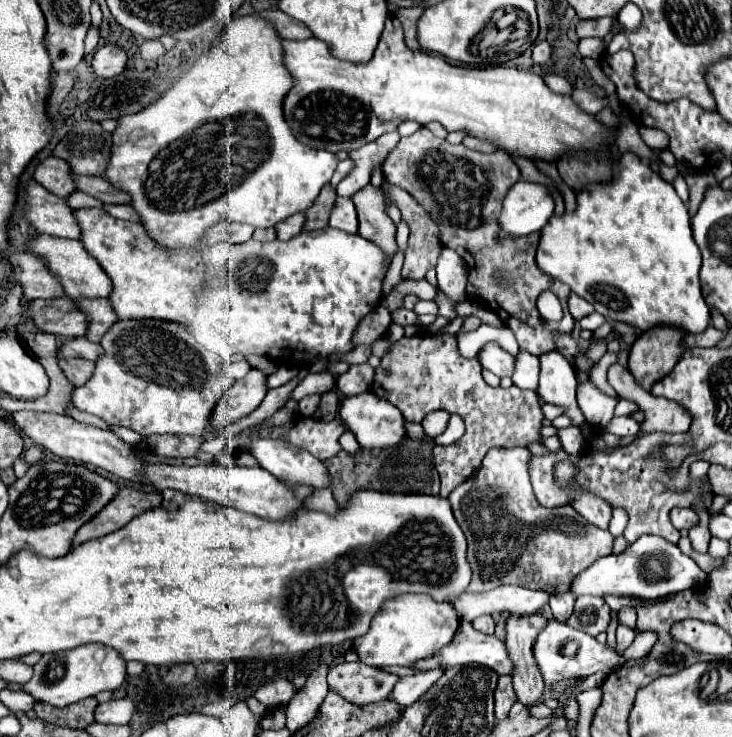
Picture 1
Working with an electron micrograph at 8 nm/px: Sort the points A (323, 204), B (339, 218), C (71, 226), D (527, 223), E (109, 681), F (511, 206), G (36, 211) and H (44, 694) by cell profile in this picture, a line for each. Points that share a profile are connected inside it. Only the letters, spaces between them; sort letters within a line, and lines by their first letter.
A
B
C G
D F
E H

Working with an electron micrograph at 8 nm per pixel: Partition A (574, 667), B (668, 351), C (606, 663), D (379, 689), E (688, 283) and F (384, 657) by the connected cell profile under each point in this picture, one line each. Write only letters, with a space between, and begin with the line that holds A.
A C
B
D
E
F

